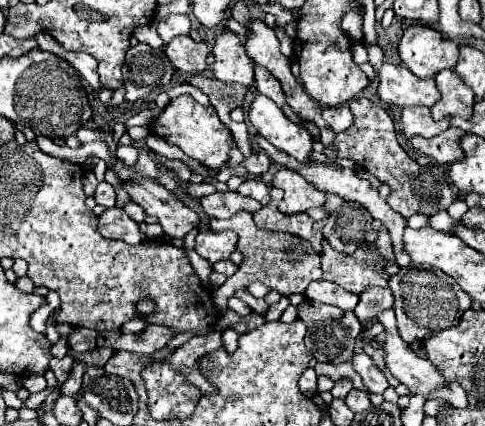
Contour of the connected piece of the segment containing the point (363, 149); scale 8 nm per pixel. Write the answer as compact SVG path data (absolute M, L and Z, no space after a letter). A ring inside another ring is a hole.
M355 97L353 101L349 101L349 107L355 115L353 125L349 129L337 133L333 143L323 149L323 153L329 159L337 159L337 157L353 159L359 167L363 167L371 175L375 175L381 183L389 185L391 193L387 197L387 203L391 207L395 207L395 211L399 211L403 217L411 217L415 213L423 213L429 217L441 209L447 209L457 199L457 195L451 191L451 185L447 179L447 167L433 165L433 169L429 169L429 173L427 173L427 169L417 165L401 149L401 145L397 143L397 137L395 137L393 121L383 107L371 103L365 97Z

